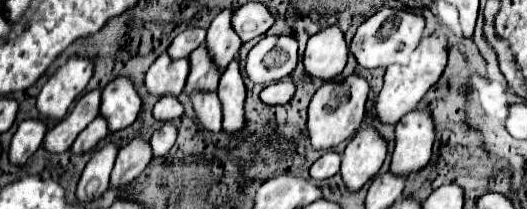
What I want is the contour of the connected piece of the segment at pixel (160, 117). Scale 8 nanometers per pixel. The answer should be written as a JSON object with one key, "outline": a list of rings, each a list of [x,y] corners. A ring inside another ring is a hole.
{"outline":[[[166,95],[154,105],[154,119],[156,121],[172,121],[182,117],[182,105],[176,97]]]}

